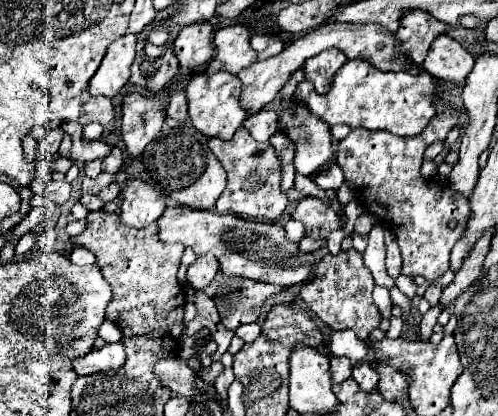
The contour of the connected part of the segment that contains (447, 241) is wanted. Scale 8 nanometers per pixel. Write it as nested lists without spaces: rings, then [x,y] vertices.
[[[438,100],[436,116],[418,136],[402,138],[386,130],[356,128],[338,142],[336,162],[346,180],[358,186],[358,198],[364,208],[380,220],[394,222],[394,236],[402,252],[402,274],[406,276],[424,276],[428,280],[442,276],[450,268],[448,254],[460,240],[460,234],[464,234],[464,222],[468,222],[468,200],[458,196],[456,204],[452,204],[452,190],[442,190],[442,182],[436,178],[424,180],[420,176],[424,150],[432,142],[444,140],[456,126],[456,120],[458,112],[448,108],[444,100]]]

